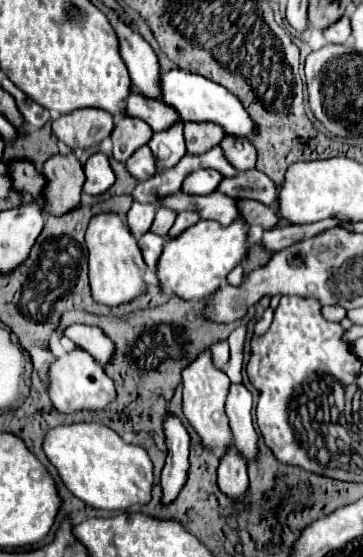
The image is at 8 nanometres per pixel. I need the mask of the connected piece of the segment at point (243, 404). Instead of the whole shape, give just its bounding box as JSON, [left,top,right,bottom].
[226,383,256,459]

